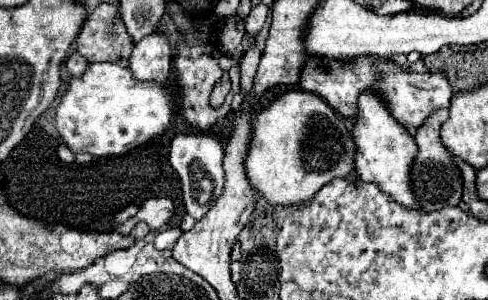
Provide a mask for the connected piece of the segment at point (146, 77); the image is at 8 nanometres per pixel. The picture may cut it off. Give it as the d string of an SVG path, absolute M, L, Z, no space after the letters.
M152 33L134 45L130 69L138 81L164 83L172 69L172 47L168 33Z

